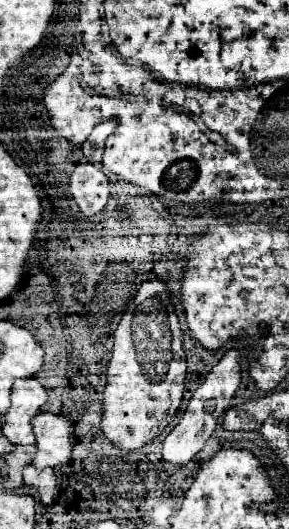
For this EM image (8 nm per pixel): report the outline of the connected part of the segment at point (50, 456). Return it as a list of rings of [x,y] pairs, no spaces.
[[[38,413],[32,419],[32,429],[36,435],[36,455],[30,459],[30,465],[44,469],[56,467],[70,461],[72,457],[72,439],[70,439],[70,421],[54,413]]]

